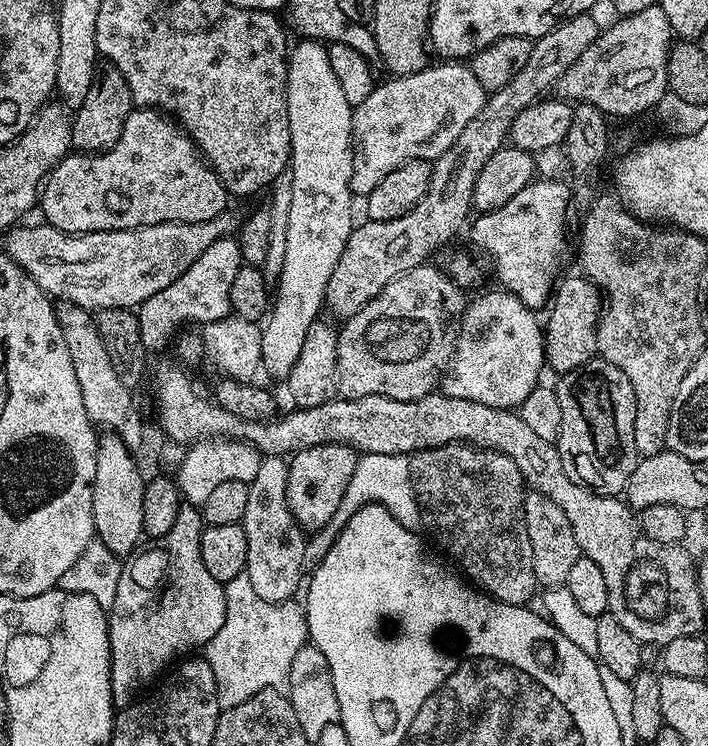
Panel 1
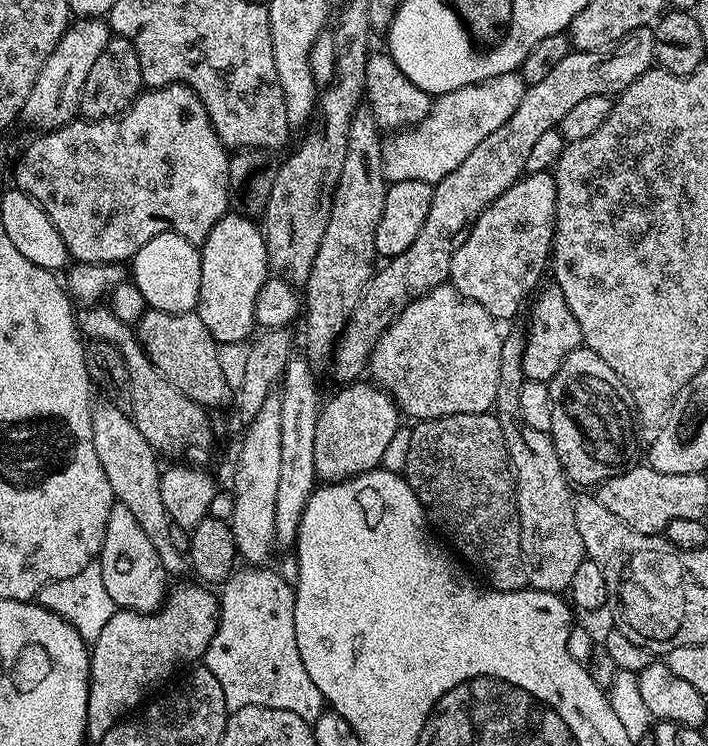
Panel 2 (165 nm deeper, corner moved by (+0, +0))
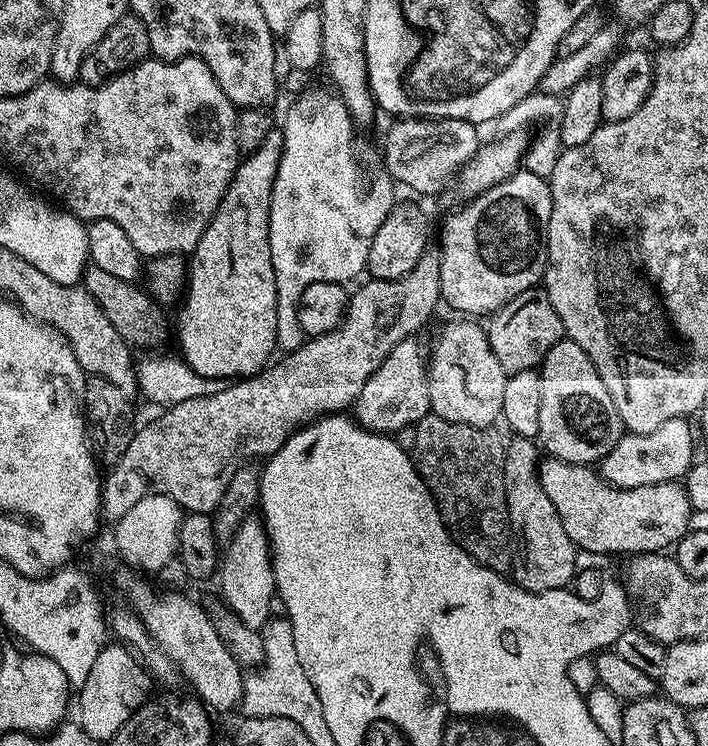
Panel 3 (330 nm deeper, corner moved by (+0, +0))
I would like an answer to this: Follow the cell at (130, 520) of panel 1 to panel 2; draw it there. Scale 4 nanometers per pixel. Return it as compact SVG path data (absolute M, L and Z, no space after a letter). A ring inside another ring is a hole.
M119 502L113 503L110 518L106 518L106 534L98 562L102 566L102 583L106 585L106 594L110 594L117 609L154 612L163 604L170 588L170 577L162 568L158 550L150 546L150 538L146 538L142 526L138 526L134 514L130 514L130 510Z

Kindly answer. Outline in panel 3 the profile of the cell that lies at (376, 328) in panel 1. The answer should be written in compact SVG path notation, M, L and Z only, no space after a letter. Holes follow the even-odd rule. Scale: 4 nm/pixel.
M452 318L430 344L428 357L428 389L430 390L431 415L446 418L446 422L458 422L475 428L490 428L501 419L502 393L506 390L509 373L502 370L502 362L494 358L494 350L490 350L487 331L480 328L475 319Z

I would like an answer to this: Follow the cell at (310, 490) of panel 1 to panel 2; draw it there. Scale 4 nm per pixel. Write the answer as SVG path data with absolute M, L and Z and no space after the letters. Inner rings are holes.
M371 382L360 383L345 383L329 400L323 401L318 422L314 426L314 466L316 475L321 481L348 480L351 476L361 476L364 472L373 472L381 467L382 454L386 454L390 438L394 438L394 434L402 426L402 413L391 396L383 388L378 388Z

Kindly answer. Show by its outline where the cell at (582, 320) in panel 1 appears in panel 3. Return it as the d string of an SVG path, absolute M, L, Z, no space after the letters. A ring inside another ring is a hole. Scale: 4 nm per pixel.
M540 286L522 290L522 294L510 298L506 306L492 313L486 331L494 358L502 362L502 370L509 374L531 368L539 369L549 350L559 340L565 339L562 318L558 318L558 310L554 310L550 298Z

